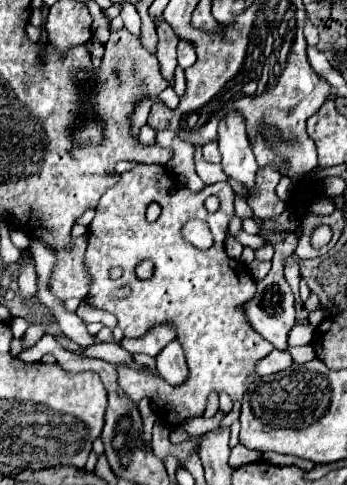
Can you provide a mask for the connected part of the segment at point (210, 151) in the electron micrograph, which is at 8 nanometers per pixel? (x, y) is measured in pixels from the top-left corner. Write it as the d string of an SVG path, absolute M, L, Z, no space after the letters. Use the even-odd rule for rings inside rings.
M210 142L202 148L202 158L206 162L212 162L212 164L220 164L220 156L218 156L218 144L217 142Z

